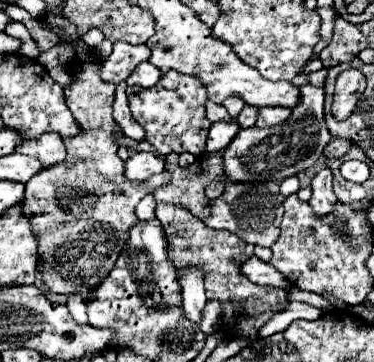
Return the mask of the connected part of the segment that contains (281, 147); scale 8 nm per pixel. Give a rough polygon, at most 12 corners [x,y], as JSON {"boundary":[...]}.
{"boundary":[[323,88],[291,116],[239,130],[223,152],[235,182],[281,182],[313,166],[331,134]]}

